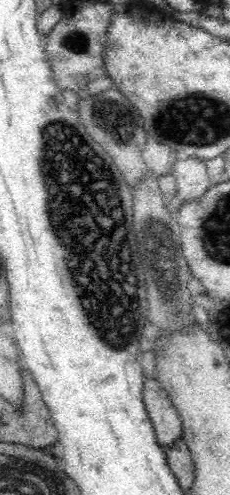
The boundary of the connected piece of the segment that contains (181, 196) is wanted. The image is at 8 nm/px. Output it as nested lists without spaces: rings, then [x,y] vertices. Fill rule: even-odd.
[[[181,156],[173,165],[170,172],[176,180],[176,195],[173,203],[168,206],[170,213],[186,202],[196,201],[211,185],[205,161],[195,157]]]

